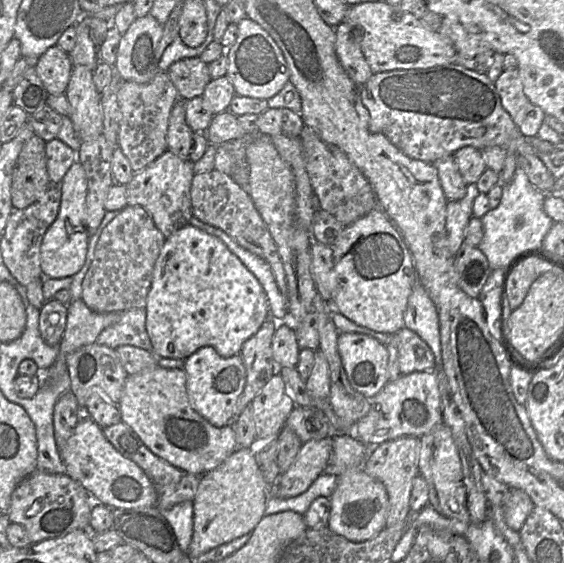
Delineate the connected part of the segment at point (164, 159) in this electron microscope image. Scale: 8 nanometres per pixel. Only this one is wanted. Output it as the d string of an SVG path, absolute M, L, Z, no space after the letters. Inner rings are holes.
M166 151L139 172L134 173L127 184L127 206L141 206L152 217L154 224L165 238L189 224L192 215L191 184L195 175L193 162L181 159Z

